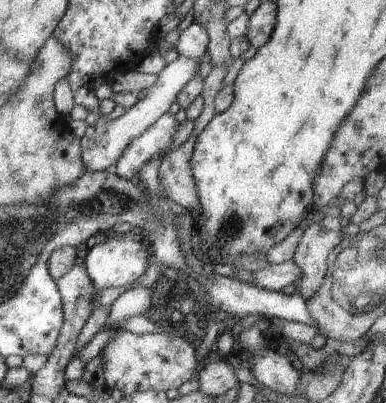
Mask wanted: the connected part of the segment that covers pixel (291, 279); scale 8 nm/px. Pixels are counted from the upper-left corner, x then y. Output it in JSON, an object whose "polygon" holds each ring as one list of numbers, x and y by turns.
{"polygon":[[288,260,283,264,266,264,264,268,252,272,252,276,254,286,270,291,282,291,284,287,294,285,302,276,302,272,293,261]]}

